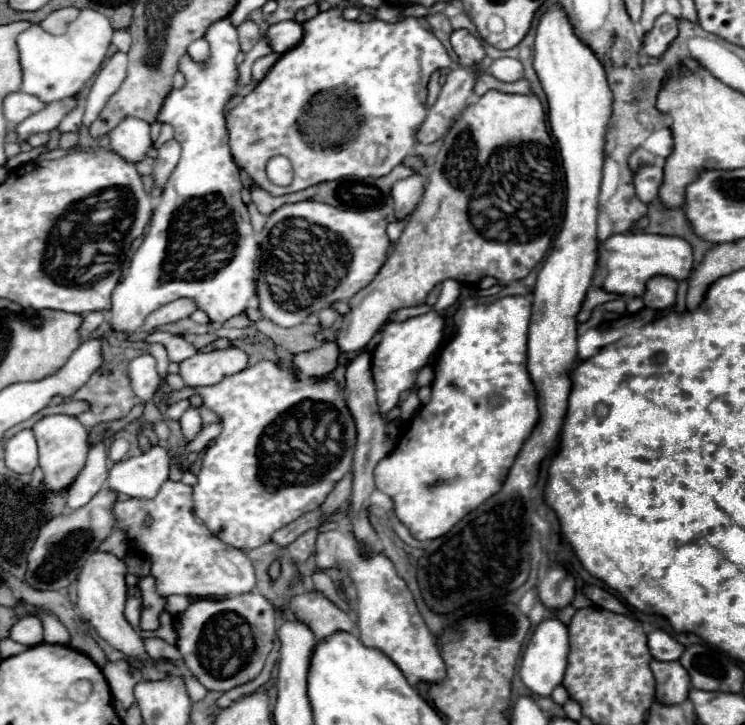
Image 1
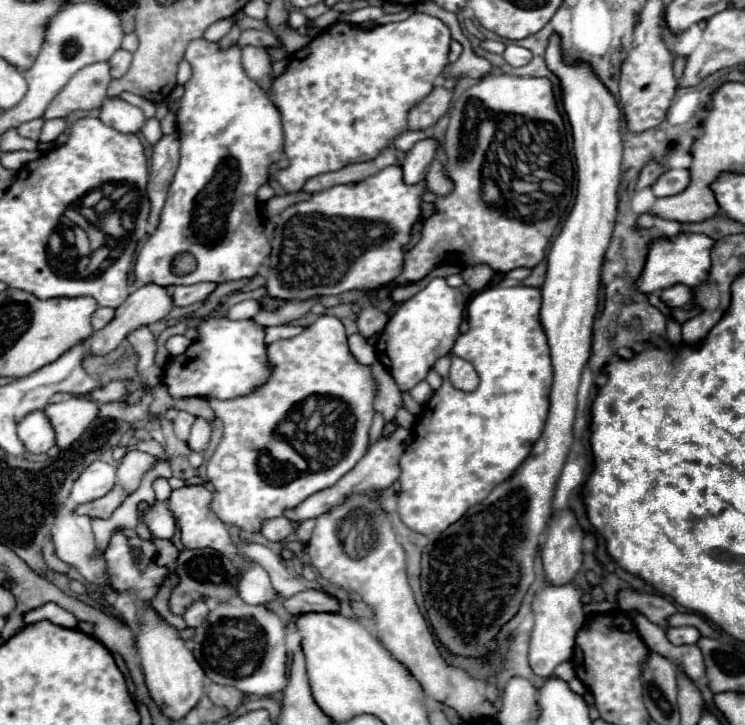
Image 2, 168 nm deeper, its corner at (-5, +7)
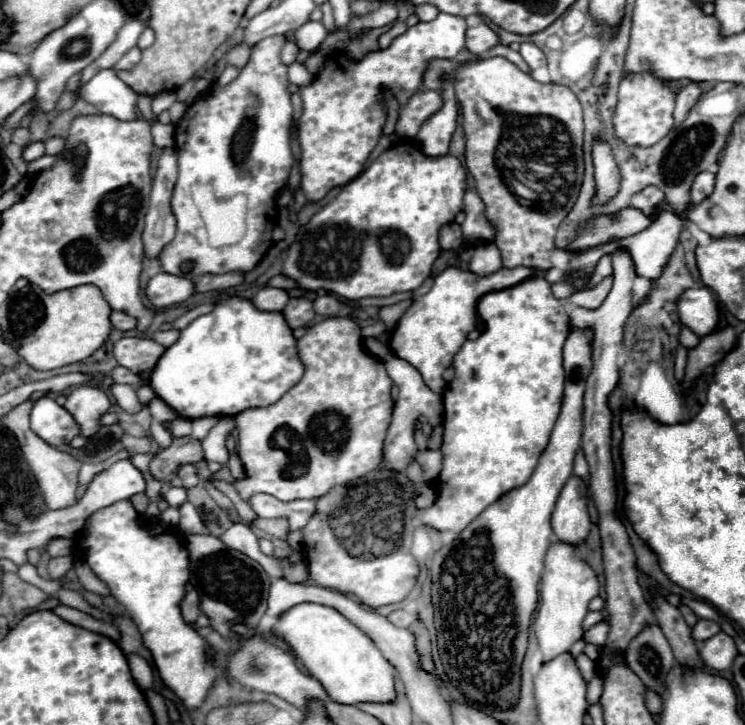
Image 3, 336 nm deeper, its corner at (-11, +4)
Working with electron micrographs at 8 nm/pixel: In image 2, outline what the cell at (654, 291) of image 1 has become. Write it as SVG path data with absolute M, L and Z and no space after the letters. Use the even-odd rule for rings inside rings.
M675 284L667 290L661 292L661 300L669 306L669 308L683 308L683 310L689 310L693 306L693 294L687 286L681 286L681 284Z

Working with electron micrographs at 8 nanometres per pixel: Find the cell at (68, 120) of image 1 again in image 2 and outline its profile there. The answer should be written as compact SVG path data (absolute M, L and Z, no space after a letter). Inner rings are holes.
M57 118L57 120L45 120L43 128L41 128L41 134L39 134L39 142L53 142L63 130L65 130L67 122Z

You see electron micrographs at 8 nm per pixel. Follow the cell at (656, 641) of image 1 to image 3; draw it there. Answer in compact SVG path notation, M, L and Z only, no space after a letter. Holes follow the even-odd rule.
M697 621L695 625L693 625L693 629L691 629L691 637L695 639L695 641L705 641L705 639L709 639L709 637L713 637L715 633L719 633L721 631L721 627L715 623L715 621Z

